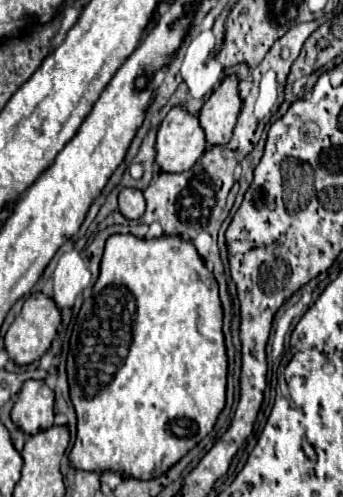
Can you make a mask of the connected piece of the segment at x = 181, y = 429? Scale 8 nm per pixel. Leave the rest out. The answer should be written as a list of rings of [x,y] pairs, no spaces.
[[[112,235],[106,241],[104,255],[100,261],[100,275],[92,287],[92,295],[84,299],[80,313],[74,321],[72,333],[70,333],[70,349],[66,357],[66,373],[68,373],[68,387],[70,387],[70,401],[76,411],[76,441],[68,455],[68,461],[74,469],[82,471],[112,471],[120,473],[122,477],[134,477],[134,479],[152,479],[164,475],[176,461],[180,461],[200,439],[204,439],[220,411],[224,409],[226,401],[226,347],[224,347],[224,335],[222,335],[222,305],[218,299],[218,283],[214,275],[206,269],[202,257],[196,253],[194,245],[190,241],[182,241],[180,237],[158,237],[158,239],[138,239],[134,235]]]

